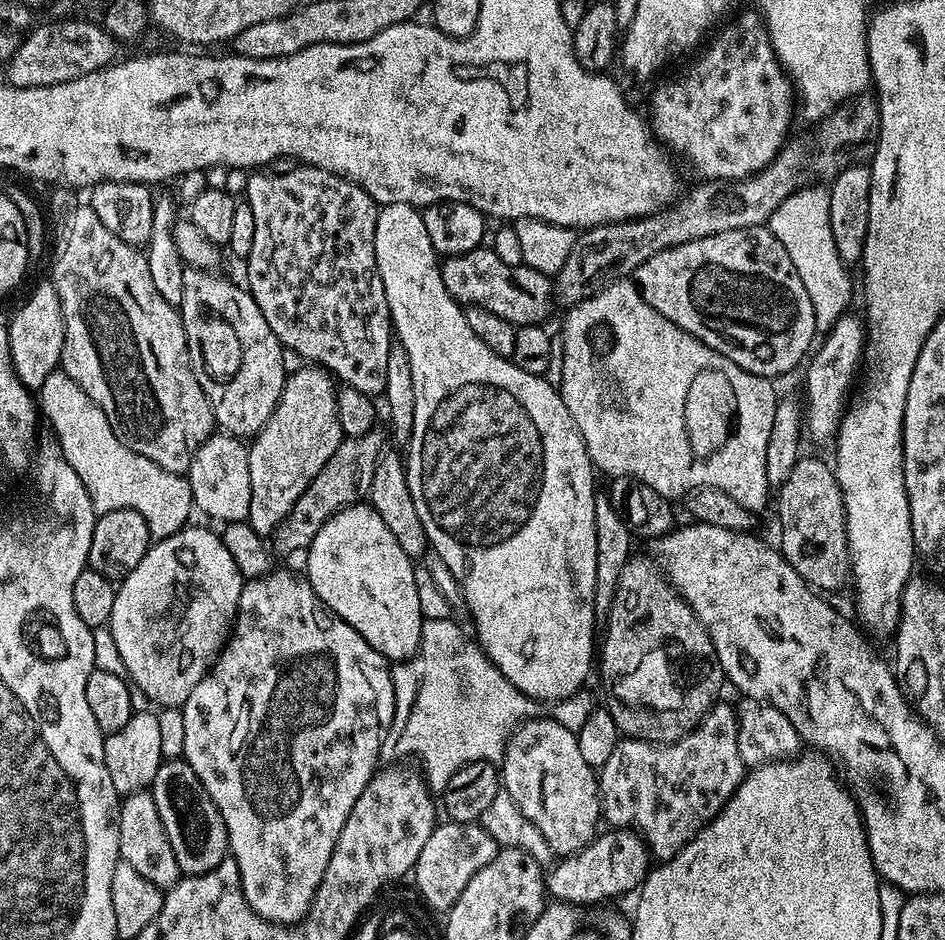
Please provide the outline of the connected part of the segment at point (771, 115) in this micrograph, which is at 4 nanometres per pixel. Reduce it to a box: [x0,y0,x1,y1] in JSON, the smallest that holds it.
[650,11,794,180]

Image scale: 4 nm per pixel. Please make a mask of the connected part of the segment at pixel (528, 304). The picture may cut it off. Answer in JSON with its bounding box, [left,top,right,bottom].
[440,246,554,325]

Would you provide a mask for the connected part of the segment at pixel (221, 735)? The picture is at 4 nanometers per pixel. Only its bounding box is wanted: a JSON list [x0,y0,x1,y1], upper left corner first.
[182,570,395,924]

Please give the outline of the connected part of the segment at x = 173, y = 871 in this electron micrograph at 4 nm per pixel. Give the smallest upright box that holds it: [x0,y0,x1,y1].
[120,791,182,889]

